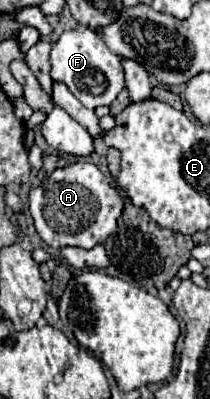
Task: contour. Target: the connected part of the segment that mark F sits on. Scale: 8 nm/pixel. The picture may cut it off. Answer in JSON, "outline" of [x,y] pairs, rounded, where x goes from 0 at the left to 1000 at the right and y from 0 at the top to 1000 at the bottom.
{"outline":[[[386,65],[300,80],[290,95],[252,110],[233,150],[252,206],[300,206],[405,271],[452,276],[462,266],[519,266],[557,246],[557,236],[595,221],[576,145],[538,135],[519,115],[481,100],[481,90],[433,70]]]}

